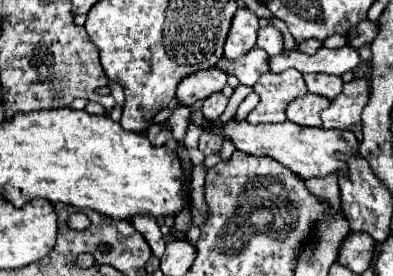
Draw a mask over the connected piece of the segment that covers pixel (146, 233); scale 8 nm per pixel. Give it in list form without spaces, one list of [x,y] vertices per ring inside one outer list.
[[[134,218],[132,224],[134,224],[134,228],[146,238],[146,242],[148,242],[150,248],[152,248],[152,254],[154,254],[156,258],[162,258],[162,254],[164,254],[164,250],[166,250],[166,242],[164,242],[164,236],[162,236],[156,220],[154,220],[154,218]]]

